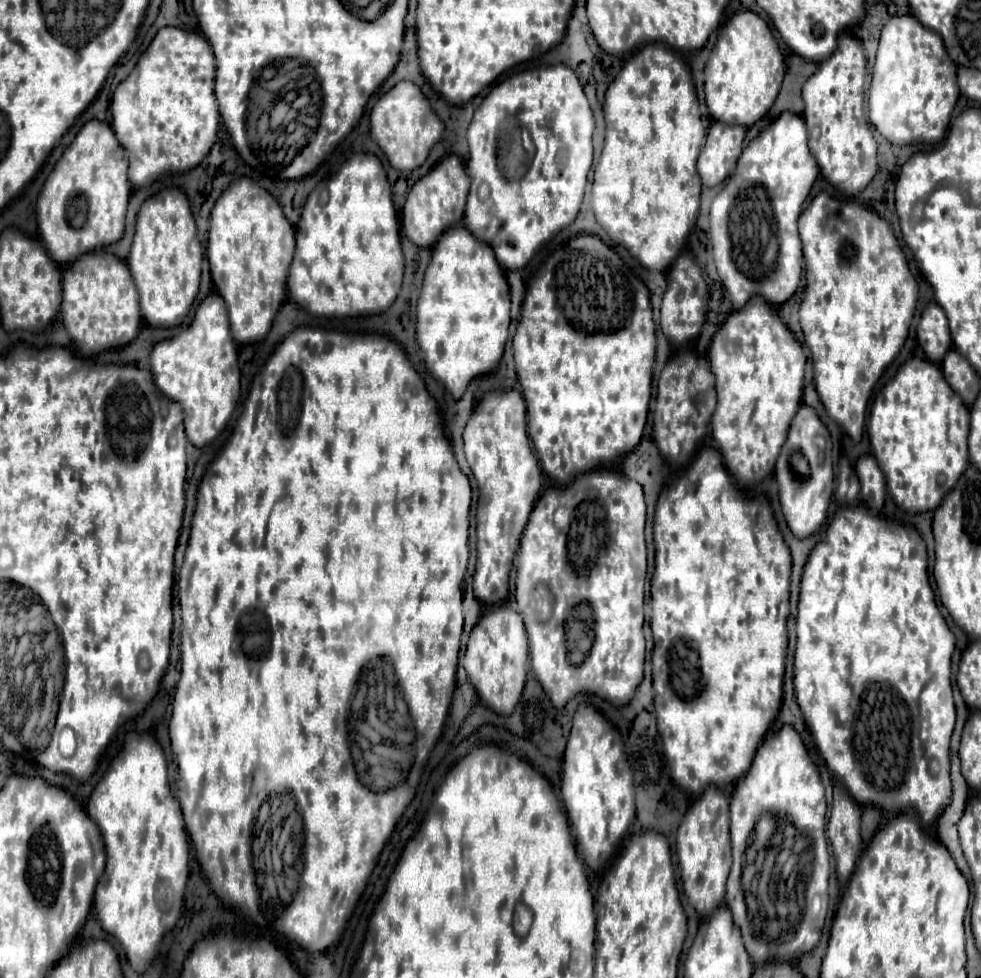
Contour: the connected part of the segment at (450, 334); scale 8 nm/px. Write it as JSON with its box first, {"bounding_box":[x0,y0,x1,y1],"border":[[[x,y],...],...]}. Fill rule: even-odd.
{"bounding_box":[416,229,510,401],"border":[[[448,229],[444,237],[432,247],[432,261],[424,273],[422,293],[416,309],[416,341],[424,353],[428,371],[444,383],[444,389],[458,401],[468,389],[470,381],[480,375],[490,375],[498,369],[510,327],[510,287],[506,273],[496,265],[492,249],[480,245],[466,229]]]}

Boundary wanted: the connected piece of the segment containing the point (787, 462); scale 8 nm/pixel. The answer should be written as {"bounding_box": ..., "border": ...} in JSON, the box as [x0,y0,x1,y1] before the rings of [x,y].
{"bounding_box":[776,405,834,539],"border":[[[802,405],[792,421],[788,439],[776,461],[776,481],[782,513],[794,537],[806,539],[820,531],[828,521],[828,505],[834,489],[832,441],[826,427],[808,405]]]}

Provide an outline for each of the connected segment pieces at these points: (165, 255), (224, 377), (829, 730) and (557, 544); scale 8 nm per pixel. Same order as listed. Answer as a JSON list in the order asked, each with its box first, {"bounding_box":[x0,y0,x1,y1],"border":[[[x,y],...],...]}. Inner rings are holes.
[{"bounding_box":[128,189,204,327],"border":[[[164,189],[148,199],[134,233],[128,267],[140,293],[140,311],[150,327],[178,327],[184,323],[198,295],[204,251],[196,237],[196,223],[188,199],[180,189]]]},{"bounding_box":[150,293,240,447],"border":[[[216,293],[208,295],[196,309],[194,323],[180,335],[162,341],[150,355],[156,387],[182,405],[184,429],[194,447],[212,443],[228,425],[240,397],[238,351],[228,333],[228,311]]]},{"bounding_box":[794,507,956,827],"border":[[[854,507],[836,511],[834,519],[826,529],[826,539],[822,539],[810,553],[810,559],[804,567],[802,583],[800,583],[800,603],[798,603],[798,617],[796,617],[796,653],[794,653],[794,687],[796,687],[796,701],[802,711],[802,717],[808,725],[808,731],[826,761],[826,767],[840,781],[852,799],[858,805],[872,805],[882,813],[906,813],[912,809],[922,827],[928,827],[938,821],[944,809],[952,801],[952,779],[950,779],[950,737],[956,723],[956,705],[952,699],[952,653],[956,647],[956,639],[948,629],[930,581],[926,573],[926,545],[922,537],[912,527],[902,527],[894,521],[888,521],[880,515],[874,515],[870,509]],[[930,759],[938,759],[942,763],[940,775],[934,777],[928,771]]]},{"bounding_box":[516,471,646,709],"border":[[[592,471],[576,477],[576,481],[570,483],[570,487],[564,489],[546,489],[542,497],[536,501],[536,507],[530,515],[530,521],[522,533],[520,539],[520,549],[518,549],[518,577],[516,577],[516,601],[518,605],[524,605],[522,617],[528,633],[528,645],[530,645],[530,663],[532,671],[536,671],[538,683],[550,697],[552,705],[556,709],[562,709],[574,695],[578,693],[592,693],[600,695],[602,699],[610,701],[614,707],[628,705],[630,699],[634,697],[636,687],[644,679],[644,649],[646,641],[642,635],[642,623],[644,623],[644,579],[646,579],[646,541],[644,541],[644,523],[646,523],[646,503],[644,503],[644,493],[642,487],[612,471]]]}]

